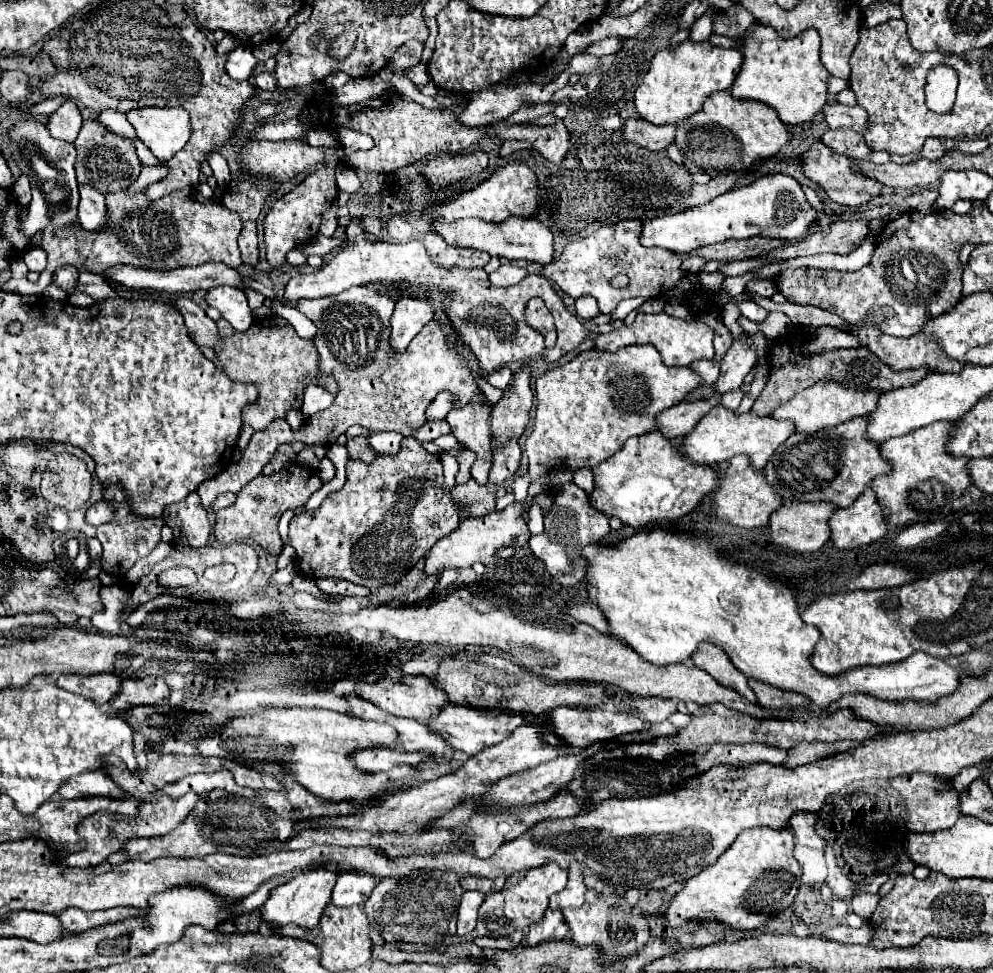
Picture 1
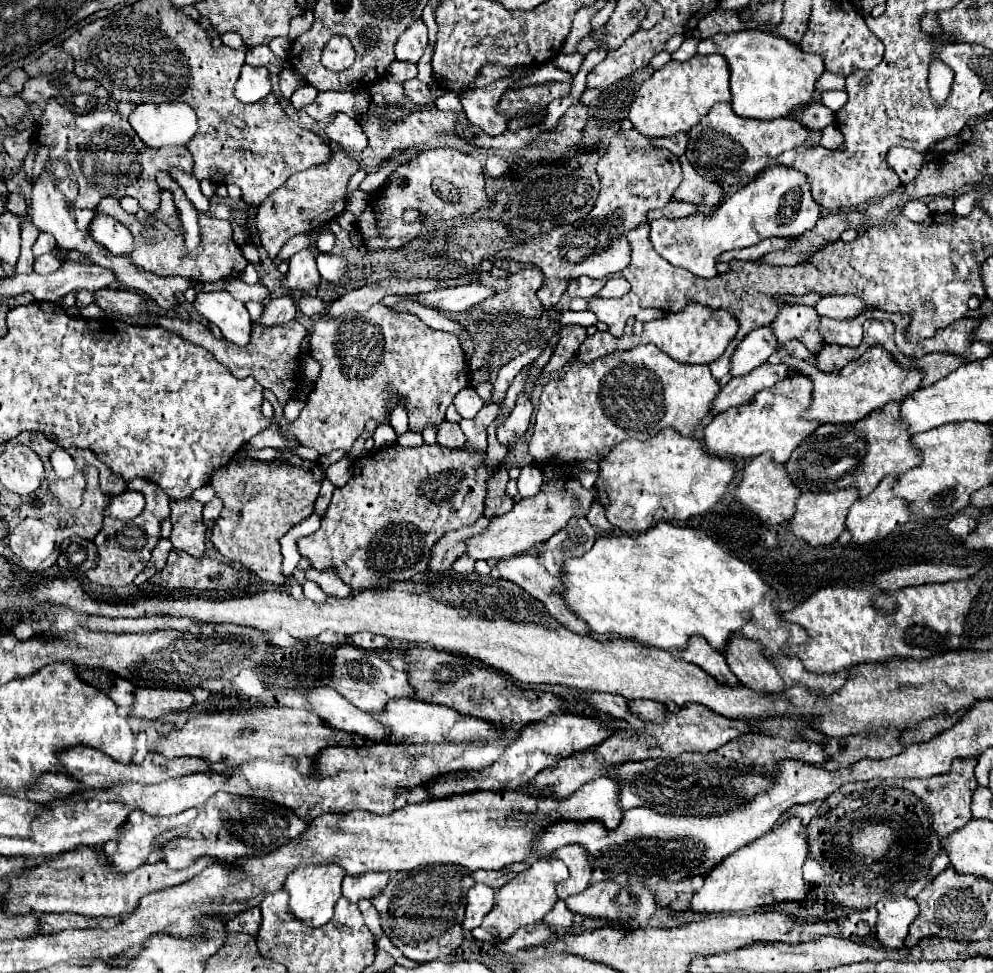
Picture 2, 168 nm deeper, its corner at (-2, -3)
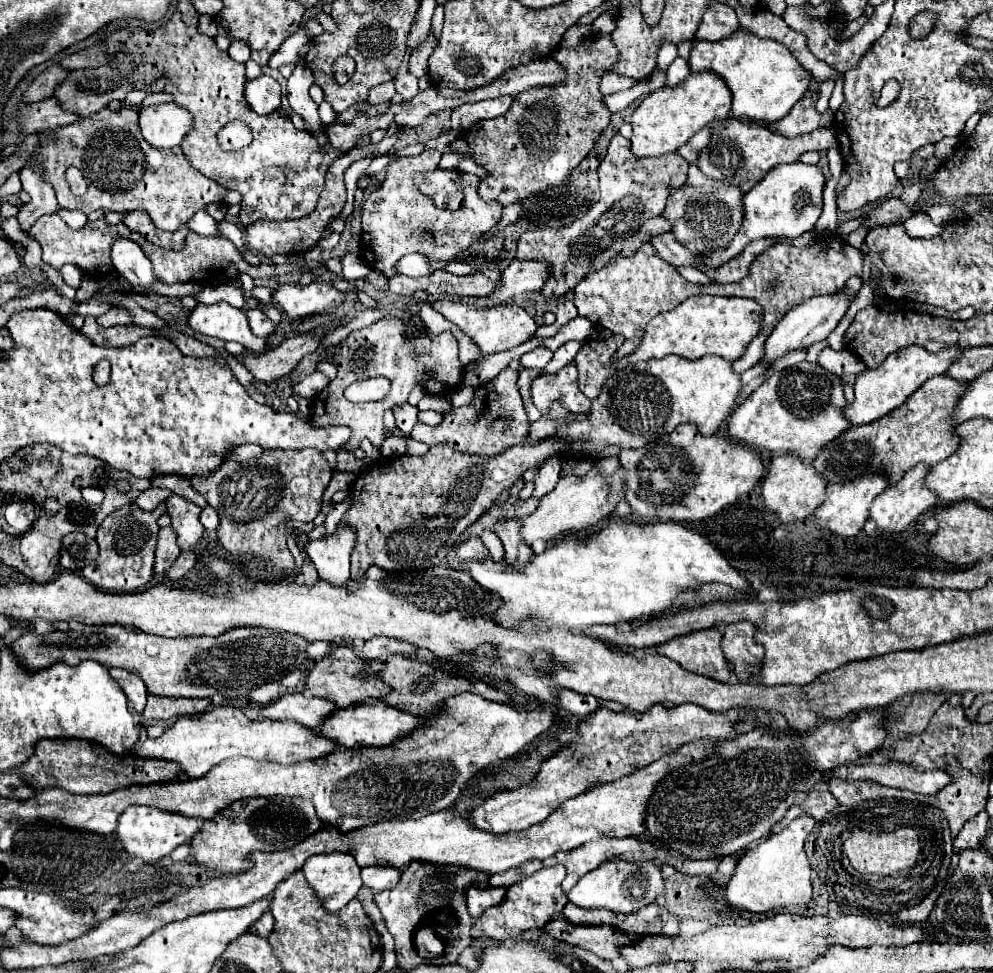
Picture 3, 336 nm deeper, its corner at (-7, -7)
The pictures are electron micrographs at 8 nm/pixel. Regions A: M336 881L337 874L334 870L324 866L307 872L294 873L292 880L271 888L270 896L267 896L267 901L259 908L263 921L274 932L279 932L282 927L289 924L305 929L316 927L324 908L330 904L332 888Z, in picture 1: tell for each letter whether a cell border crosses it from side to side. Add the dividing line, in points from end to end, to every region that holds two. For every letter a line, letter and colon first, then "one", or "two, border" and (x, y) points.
A: one

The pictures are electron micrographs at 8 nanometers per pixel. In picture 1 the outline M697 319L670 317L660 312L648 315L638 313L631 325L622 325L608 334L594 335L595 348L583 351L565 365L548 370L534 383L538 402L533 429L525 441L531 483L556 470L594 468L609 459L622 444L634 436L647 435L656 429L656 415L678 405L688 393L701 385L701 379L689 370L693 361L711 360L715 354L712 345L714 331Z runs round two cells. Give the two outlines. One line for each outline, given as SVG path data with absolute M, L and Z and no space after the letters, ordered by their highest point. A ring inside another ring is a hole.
M640 312L631 325L624 324L620 329L614 329L611 333L594 335L595 348L614 353L621 347L650 344L658 350L667 367L685 367L690 366L693 361L711 360L713 358L715 349L712 345L714 338L714 331L712 330L708 325L699 321L697 317L677 319L677 317L670 317L664 312L656 313L656 315Z
M629 345L614 353L598 348L583 351L565 365L548 370L534 383L534 396L538 402L533 429L525 441L531 483L556 470L594 468L609 459L622 444L634 436L647 435L656 429L656 415L678 405L688 393L701 385L701 379L689 366L667 367L653 345Z

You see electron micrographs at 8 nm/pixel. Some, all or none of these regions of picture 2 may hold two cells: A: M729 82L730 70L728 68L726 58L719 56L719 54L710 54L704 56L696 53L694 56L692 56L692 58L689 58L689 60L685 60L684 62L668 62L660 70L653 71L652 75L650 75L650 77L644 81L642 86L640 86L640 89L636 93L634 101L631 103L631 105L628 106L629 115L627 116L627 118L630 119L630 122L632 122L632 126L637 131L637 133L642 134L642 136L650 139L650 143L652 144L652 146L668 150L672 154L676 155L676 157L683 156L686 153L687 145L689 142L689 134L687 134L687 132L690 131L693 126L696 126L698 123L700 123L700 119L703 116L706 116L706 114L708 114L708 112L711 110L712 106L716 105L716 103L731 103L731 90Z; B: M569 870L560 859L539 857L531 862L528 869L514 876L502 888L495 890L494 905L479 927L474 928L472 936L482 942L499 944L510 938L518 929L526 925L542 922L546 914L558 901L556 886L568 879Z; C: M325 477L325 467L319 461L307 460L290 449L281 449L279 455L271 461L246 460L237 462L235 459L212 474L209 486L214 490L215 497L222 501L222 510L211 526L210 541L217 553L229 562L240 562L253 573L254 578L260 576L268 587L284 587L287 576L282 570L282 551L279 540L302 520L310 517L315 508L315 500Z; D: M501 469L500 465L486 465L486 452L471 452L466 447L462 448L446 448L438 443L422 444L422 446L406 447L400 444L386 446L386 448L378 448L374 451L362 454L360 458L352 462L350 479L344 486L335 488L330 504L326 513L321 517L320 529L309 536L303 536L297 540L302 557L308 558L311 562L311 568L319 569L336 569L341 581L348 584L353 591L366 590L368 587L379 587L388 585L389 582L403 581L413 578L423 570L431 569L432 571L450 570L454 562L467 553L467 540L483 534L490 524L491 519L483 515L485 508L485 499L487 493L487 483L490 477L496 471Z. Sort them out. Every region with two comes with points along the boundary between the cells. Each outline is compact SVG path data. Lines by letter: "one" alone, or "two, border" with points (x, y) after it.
A: two, border (686, 133), (679, 132), (670, 136), (650, 139)
B: one
C: one
D: two, border (483, 515), (480, 515), (469, 525), (449, 530), (433, 546), (428, 560), (429, 568)

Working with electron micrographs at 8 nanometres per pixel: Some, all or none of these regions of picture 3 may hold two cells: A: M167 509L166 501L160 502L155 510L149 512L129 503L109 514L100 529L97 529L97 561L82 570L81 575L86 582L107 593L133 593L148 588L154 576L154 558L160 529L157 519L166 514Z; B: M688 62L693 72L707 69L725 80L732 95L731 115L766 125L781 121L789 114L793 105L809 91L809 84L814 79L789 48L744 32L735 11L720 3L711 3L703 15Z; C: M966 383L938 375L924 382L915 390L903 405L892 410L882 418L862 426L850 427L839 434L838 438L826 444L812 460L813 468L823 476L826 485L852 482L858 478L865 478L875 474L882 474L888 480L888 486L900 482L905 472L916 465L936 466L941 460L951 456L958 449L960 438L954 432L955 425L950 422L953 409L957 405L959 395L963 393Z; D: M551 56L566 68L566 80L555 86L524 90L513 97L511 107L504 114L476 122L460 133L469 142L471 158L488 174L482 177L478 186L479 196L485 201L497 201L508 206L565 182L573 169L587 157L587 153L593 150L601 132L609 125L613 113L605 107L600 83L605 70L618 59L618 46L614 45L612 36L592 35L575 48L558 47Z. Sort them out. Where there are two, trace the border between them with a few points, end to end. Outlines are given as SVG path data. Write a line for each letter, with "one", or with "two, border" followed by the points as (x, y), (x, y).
A: one
B: two, border (739, 29), (722, 39), (696, 39)
C: one
D: one

